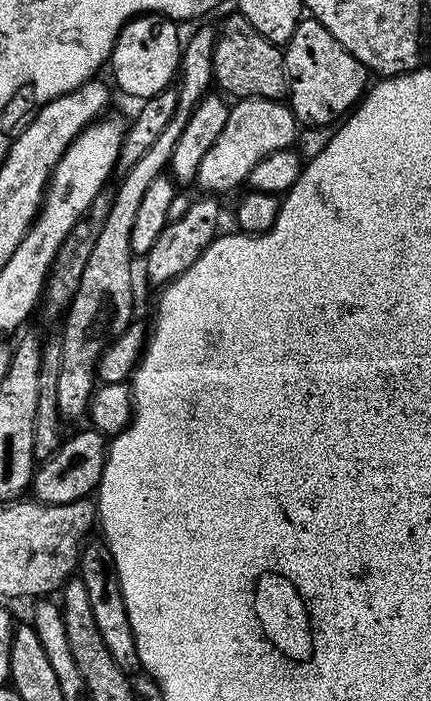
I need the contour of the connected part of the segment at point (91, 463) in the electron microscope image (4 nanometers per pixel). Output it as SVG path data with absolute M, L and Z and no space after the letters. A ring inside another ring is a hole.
M91 426L85 428L85 432L69 440L67 437L55 454L33 471L30 492L41 504L69 504L91 497L99 489L106 455L106 438Z

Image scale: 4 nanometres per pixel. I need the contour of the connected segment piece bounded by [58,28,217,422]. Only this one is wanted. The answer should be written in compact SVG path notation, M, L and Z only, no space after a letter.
M200 28L189 40L187 37L183 41L178 83L175 85L178 106L174 110L174 116L170 118L166 130L162 130L162 134L158 134L158 138L154 138L154 146L150 146L150 150L146 150L146 154L142 154L142 158L138 158L138 162L134 162L134 166L123 173L120 189L112 196L110 214L106 218L106 223L102 225L102 234L98 234L98 242L94 242L94 251L90 253L90 259L86 261L86 270L82 270L82 282L78 286L74 298L68 301L68 307L62 317L64 336L59 337L62 346L62 358L58 366L58 410L61 421L80 420L88 416L88 407L92 404L92 394L98 387L97 364L100 356L127 330L128 325L134 320L132 303L136 300L136 292L132 289L134 253L132 247L128 245L130 226L134 226L134 214L138 211L138 206L146 194L146 189L150 187L150 182L154 182L154 178L165 175L166 169L171 165L178 134L182 134L182 130L186 130L186 122L190 118L190 114L196 109L197 104L209 95L210 89L213 87L212 55L216 37L217 33L213 29L211 32L208 28Z

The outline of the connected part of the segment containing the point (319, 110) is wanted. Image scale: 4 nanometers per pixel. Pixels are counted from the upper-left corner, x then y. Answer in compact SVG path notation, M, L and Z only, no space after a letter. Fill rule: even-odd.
M311 18L301 19L300 24L283 49L284 69L288 75L287 103L301 125L332 124L347 117L360 103L370 84L367 68L322 26Z

